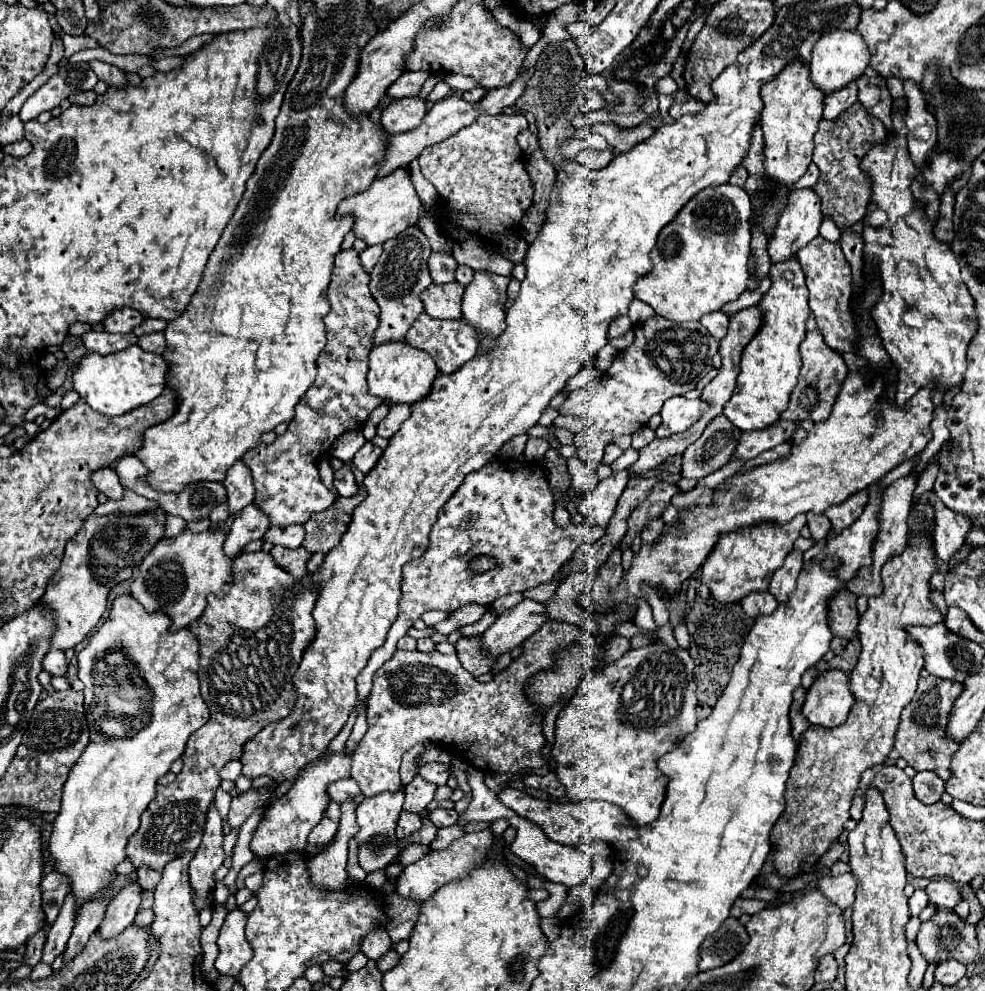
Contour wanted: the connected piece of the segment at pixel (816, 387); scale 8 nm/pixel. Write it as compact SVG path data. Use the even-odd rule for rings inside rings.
M809 331L805 341L801 343L801 359L803 359L803 367L801 367L801 375L799 375L799 383L791 393L789 405L783 411L781 419L783 421L791 421L795 425L799 425L805 419L811 421L825 421L833 409L833 403L841 391L841 385L849 373L843 357L833 351L831 347L825 345L823 335L819 335L819 331Z

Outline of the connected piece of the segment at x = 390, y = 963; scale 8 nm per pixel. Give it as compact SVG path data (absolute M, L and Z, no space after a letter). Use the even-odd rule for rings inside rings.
M389 949L387 955L383 955L383 957L377 961L377 967L385 973L385 971L393 969L397 963L399 963L399 955L397 955L397 951L395 951L395 949Z

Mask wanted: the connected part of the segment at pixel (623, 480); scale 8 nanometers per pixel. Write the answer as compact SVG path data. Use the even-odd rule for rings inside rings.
M617 471L609 479L599 481L599 485L591 493L587 493L581 505L577 506L578 513L585 517L591 525L607 527L609 519L615 513L617 501L627 487L627 481L629 481L627 471Z

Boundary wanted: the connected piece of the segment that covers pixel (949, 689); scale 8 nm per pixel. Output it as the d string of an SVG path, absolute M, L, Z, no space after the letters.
M921 677L919 687L911 699L911 703L901 713L901 723L895 733L895 749L899 755L915 769L915 771L935 771L943 781L949 777L949 763L953 753L957 751L957 743L945 737L947 717L957 699L963 691L963 685L957 681L947 681L939 677Z

